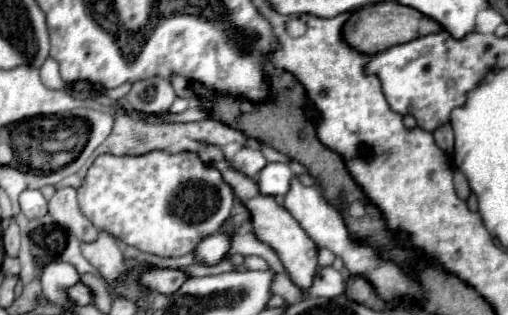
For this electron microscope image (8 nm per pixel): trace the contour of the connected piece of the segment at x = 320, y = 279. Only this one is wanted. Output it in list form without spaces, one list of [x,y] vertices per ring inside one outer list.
[[[328,266],[328,268],[318,268],[312,288],[304,290],[304,294],[334,298],[334,296],[344,294],[344,288],[346,288],[346,282],[340,278],[340,272],[334,270],[332,266]]]

